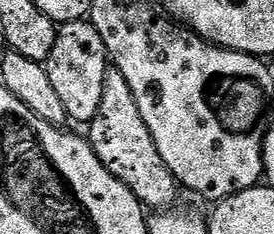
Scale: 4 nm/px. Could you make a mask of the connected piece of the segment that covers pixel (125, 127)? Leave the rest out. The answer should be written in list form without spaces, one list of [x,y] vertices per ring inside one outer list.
[[[108,66],[105,79],[105,93],[101,95],[101,109],[97,109],[97,117],[89,124],[89,142],[93,153],[125,184],[139,202],[151,209],[167,209],[181,194],[179,183],[173,177],[169,165],[161,161],[161,153],[157,153],[157,141],[153,141],[153,133],[149,133],[149,125],[141,118],[141,109],[137,109],[137,101],[133,98],[133,89],[129,89],[129,81],[121,77],[119,70]]]

